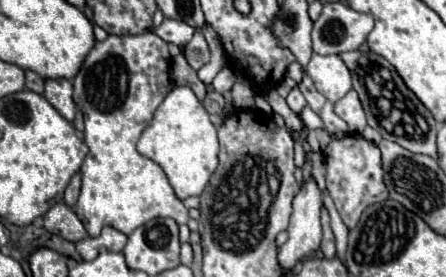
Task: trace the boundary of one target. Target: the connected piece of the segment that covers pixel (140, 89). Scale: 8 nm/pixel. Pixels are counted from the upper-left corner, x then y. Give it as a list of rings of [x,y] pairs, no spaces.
[[[142,33],[142,35],[108,35],[104,41],[96,41],[92,51],[86,55],[78,75],[74,77],[74,103],[84,113],[84,141],[88,145],[88,155],[82,163],[82,189],[78,203],[74,207],[78,219],[86,227],[86,231],[96,237],[104,225],[110,225],[124,235],[130,235],[136,227],[144,225],[144,221],[150,221],[154,217],[172,217],[178,225],[188,223],[188,209],[182,205],[182,201],[174,195],[174,189],[170,187],[164,171],[154,161],[142,157],[136,151],[136,143],[152,119],[156,107],[166,97],[166,93],[172,89],[170,83],[170,53],[168,43],[160,41],[154,33]]]

